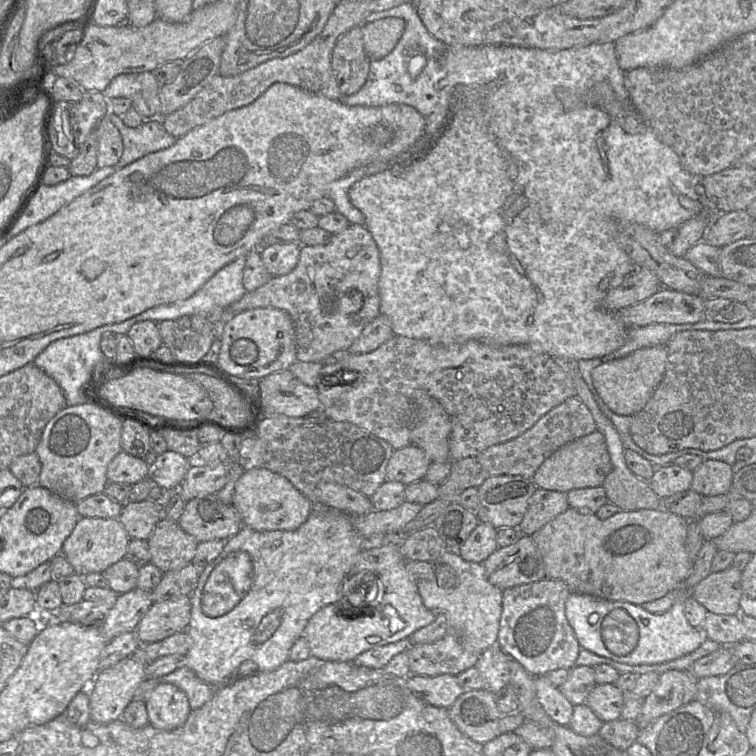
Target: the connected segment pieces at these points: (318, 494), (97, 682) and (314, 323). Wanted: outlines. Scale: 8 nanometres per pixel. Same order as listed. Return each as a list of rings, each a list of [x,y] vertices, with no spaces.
[[[333,482],[319,483],[315,487],[315,501],[350,515],[365,515],[373,509],[370,498]]]
[[[131,655],[120,660],[109,668],[99,671],[88,687],[90,720],[96,723],[106,724],[120,719],[122,714],[139,688],[146,679],[146,664]]]
[[[350,223],[345,230],[331,235],[326,244],[302,246],[299,261],[291,272],[272,277],[258,289],[244,294],[240,300],[226,308],[226,318],[259,307],[284,310],[294,324],[297,359],[321,362],[337,350],[348,350],[364,327],[380,314],[380,273],[380,254],[373,236],[366,227]]]

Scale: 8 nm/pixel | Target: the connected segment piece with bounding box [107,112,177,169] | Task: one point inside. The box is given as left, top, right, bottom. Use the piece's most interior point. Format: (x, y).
(150, 136)

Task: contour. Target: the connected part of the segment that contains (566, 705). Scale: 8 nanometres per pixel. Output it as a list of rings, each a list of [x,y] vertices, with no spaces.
[[[536,676],[534,683],[537,698],[547,715],[557,724],[570,727],[574,706],[547,676]]]

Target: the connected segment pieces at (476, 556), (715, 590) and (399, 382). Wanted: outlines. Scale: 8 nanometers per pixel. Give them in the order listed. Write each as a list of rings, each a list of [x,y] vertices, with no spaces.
[[[479,522],[457,552],[466,561],[483,563],[498,548],[496,535],[497,529]]]
[[[733,566],[710,573],[691,591],[691,596],[709,613],[717,615],[740,615],[742,596],[742,572]]]
[[[394,335],[377,349],[368,353],[350,353],[349,357],[330,367],[347,367],[351,370],[346,381],[338,379],[339,374],[336,373],[317,382],[315,387],[326,418],[355,424],[387,441],[397,450],[411,444],[413,393],[424,390],[439,401],[450,418],[451,461],[476,457],[490,446],[520,436],[552,408],[576,395],[572,379],[562,362],[529,345],[497,347],[477,340],[439,345],[422,339]]]

